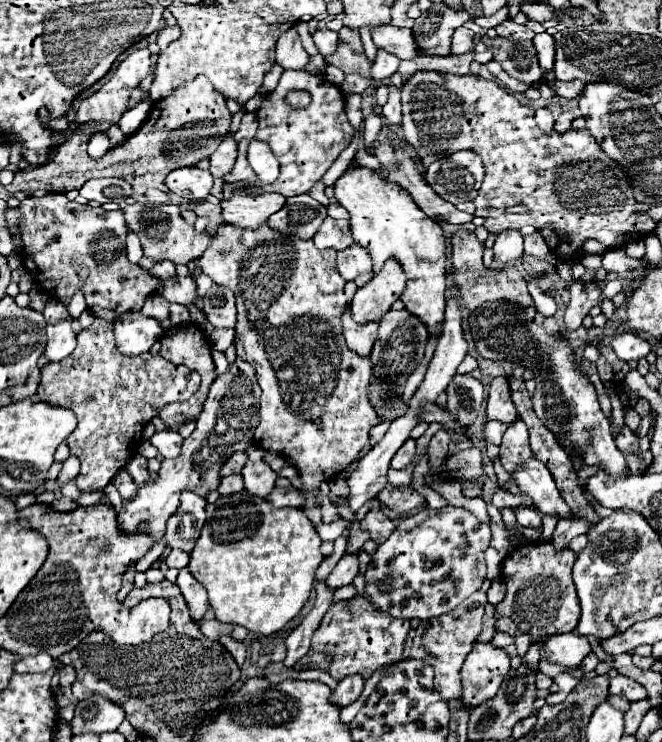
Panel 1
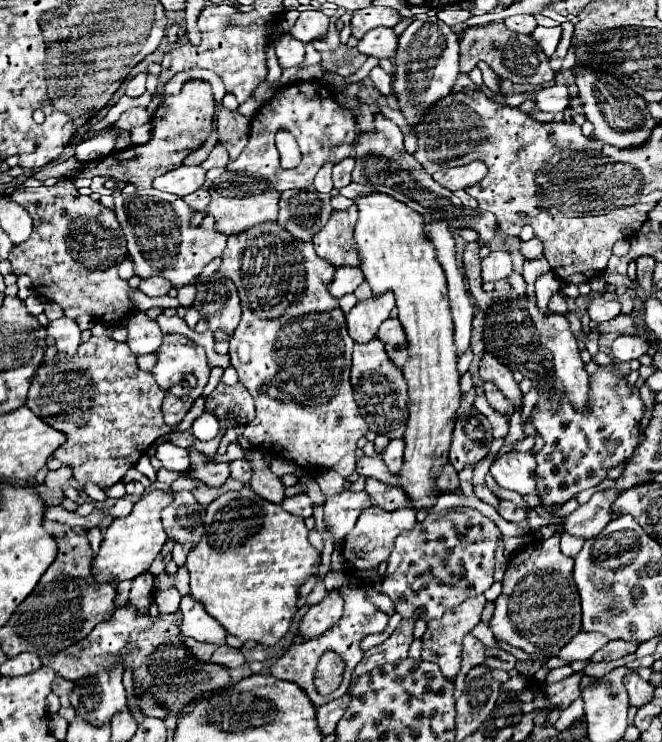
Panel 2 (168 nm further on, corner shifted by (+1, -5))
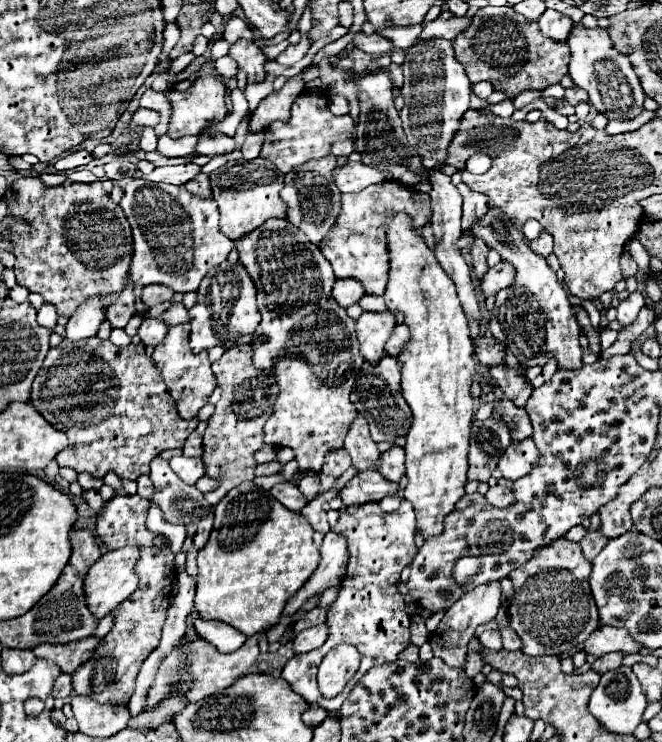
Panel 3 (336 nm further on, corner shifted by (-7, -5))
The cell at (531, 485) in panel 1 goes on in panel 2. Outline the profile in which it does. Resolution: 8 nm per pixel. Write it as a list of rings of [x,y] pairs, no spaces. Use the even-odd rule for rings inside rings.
[[[509,451],[495,459],[491,475],[497,485],[519,495],[537,495],[535,489],[535,455],[529,451]]]

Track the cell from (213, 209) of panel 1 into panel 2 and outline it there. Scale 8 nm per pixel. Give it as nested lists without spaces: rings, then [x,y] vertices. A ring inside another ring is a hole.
[[[199,187],[197,191],[193,191],[193,195],[185,195],[183,199],[189,203],[189,207],[193,207],[195,211],[203,213],[207,203],[209,203],[209,199],[211,199],[211,195],[209,195],[209,191],[205,187]]]

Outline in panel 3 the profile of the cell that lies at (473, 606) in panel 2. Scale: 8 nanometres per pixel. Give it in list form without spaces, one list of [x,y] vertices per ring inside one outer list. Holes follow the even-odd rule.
[[[489,583],[489,585],[479,585],[475,587],[473,591],[465,593],[457,603],[453,603],[441,623],[437,625],[437,629],[431,633],[431,647],[433,647],[433,655],[443,659],[447,665],[451,667],[459,667],[463,669],[463,665],[467,663],[467,643],[469,639],[473,637],[477,625],[481,623],[489,623],[497,611],[499,611],[499,605],[501,605],[501,585],[499,583]]]

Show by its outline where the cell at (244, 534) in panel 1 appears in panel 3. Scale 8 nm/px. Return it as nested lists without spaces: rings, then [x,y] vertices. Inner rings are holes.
[[[245,485],[245,487],[235,487],[235,489],[231,489],[231,491],[215,505],[215,525],[213,525],[211,537],[209,537],[207,545],[205,545],[205,547],[199,551],[199,555],[197,555],[199,579],[197,579],[195,607],[197,607],[197,611],[199,611],[199,617],[201,617],[201,619],[217,619],[217,621],[229,623],[229,625],[233,625],[237,631],[241,631],[241,633],[247,635],[247,637],[263,631],[263,629],[269,627],[269,625],[275,625],[275,623],[281,619],[287,601],[307,583],[307,579],[313,575],[313,571],[315,571],[317,565],[319,565],[319,551],[317,551],[317,545],[315,545],[313,539],[311,539],[311,533],[313,533],[313,527],[309,525],[309,521],[307,521],[301,513],[295,513],[295,511],[285,509],[277,499],[271,497],[269,491],[257,489],[257,487],[251,489],[251,491],[247,491],[247,485]]]

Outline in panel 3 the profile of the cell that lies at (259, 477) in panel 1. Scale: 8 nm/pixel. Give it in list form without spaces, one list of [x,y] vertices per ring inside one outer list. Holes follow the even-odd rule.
[[[281,481],[281,483],[273,485],[273,487],[269,489],[269,493],[271,493],[279,503],[283,503],[287,509],[291,509],[291,511],[299,511],[299,509],[307,503],[307,499],[303,497],[303,493],[297,489],[295,483],[285,483],[285,481]]]

